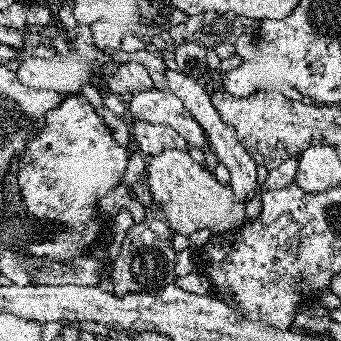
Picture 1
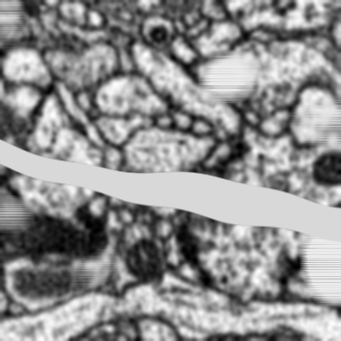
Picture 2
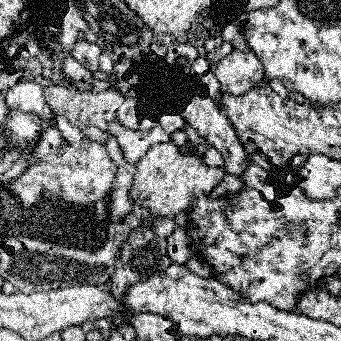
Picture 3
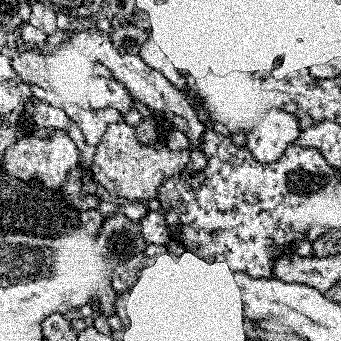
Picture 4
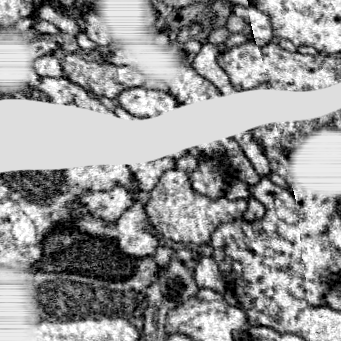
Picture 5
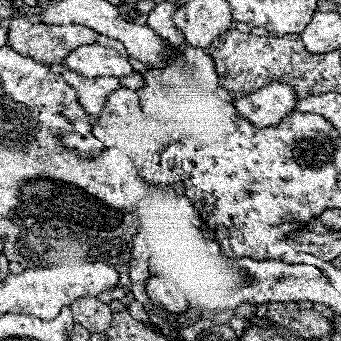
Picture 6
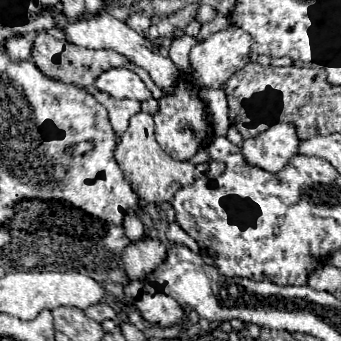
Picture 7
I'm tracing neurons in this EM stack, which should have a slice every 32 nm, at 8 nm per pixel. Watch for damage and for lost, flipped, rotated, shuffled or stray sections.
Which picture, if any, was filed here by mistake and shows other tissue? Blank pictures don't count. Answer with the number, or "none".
none

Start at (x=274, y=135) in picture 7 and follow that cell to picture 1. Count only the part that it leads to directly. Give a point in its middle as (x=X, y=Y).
(x=321, y=167)

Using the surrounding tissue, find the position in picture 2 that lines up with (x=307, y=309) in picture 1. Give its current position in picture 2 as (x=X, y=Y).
(x=291, y=275)

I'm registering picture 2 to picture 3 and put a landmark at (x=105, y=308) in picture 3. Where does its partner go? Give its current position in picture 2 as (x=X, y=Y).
(x=109, y=312)

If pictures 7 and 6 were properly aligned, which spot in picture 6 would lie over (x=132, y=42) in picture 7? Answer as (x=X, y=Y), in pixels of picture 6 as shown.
(x=103, y=13)

